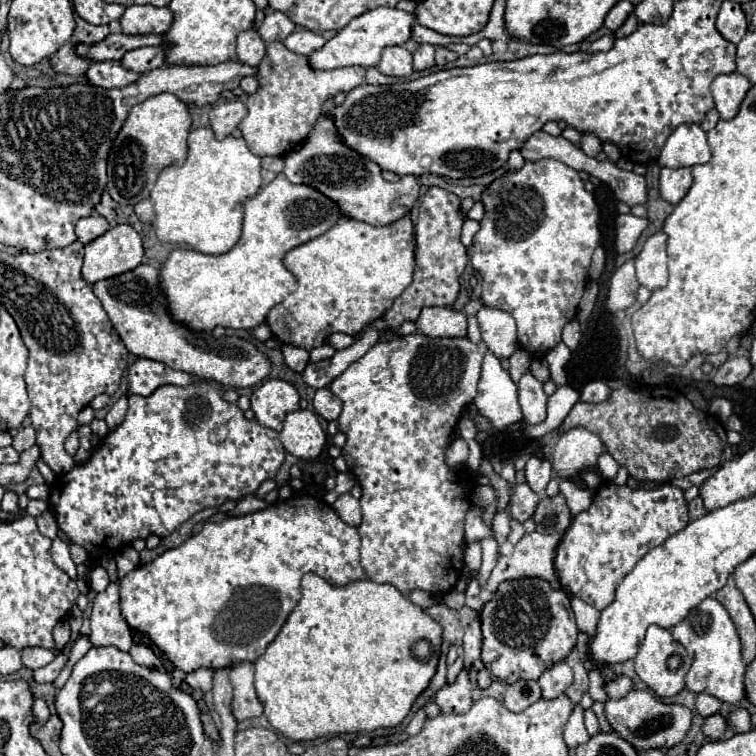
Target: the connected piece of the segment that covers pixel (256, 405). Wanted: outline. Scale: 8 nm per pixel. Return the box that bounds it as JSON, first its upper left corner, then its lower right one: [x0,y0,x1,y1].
[251,379,299,431]

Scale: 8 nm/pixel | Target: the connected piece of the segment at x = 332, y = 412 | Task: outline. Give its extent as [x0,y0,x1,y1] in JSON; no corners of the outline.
[313,389,343,421]

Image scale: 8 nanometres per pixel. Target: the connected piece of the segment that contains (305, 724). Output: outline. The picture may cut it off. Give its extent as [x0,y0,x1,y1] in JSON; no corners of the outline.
[253,573,443,741]

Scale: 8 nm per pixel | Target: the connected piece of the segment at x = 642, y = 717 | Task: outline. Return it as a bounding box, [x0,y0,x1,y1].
[605,689,693,751]

